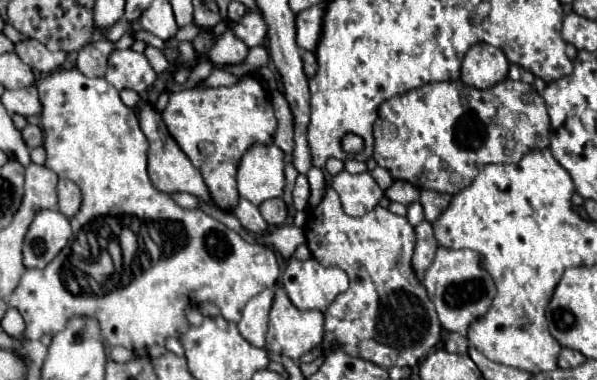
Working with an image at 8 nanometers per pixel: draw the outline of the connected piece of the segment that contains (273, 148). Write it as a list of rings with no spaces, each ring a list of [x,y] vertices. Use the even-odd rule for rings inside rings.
[[[275,143],[251,145],[239,165],[239,195],[253,201],[253,205],[281,197],[285,187],[283,169],[283,151]]]

